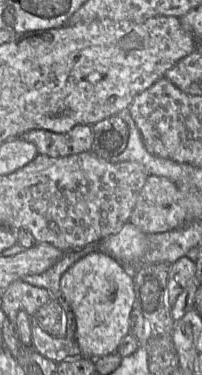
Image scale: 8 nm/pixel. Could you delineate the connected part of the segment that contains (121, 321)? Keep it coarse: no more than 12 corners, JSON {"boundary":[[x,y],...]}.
{"boundary":[[92,251],[62,275],[81,356],[130,333],[132,273]]}

